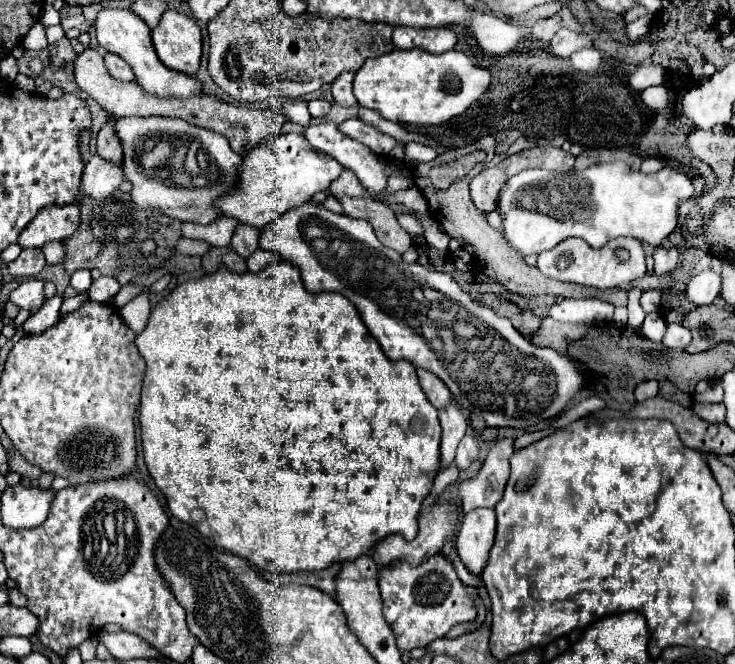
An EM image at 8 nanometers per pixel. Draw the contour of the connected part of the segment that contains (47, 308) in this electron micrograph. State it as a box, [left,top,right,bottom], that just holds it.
[23,297,63,335]

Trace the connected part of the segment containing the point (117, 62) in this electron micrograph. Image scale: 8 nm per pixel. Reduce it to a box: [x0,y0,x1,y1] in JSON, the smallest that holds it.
[105,53,135,81]

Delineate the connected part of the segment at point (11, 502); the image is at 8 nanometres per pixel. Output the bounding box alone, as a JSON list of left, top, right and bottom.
[1,485,55,529]

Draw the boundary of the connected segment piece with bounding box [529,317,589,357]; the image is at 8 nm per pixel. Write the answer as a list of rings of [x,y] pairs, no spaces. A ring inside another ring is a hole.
[[[543,317],[541,329],[529,341],[537,347],[551,347],[557,353],[567,357],[567,347],[587,335],[587,325],[573,325],[573,323],[559,323],[551,317]]]

